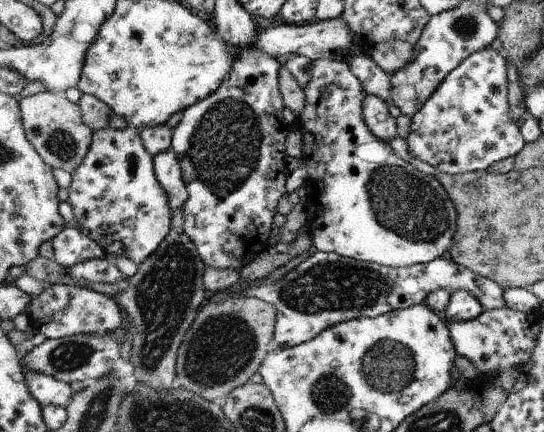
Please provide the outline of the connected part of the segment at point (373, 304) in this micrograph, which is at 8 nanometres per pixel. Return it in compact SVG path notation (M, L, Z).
M317 251L274 284L258 282L234 297L253 296L272 303L276 308L277 329L270 348L289 349L312 341L334 325L424 303L425 298L438 289L447 290L451 295L465 290L479 300L484 310L505 306L505 290L496 281L476 274L448 255L402 268Z

